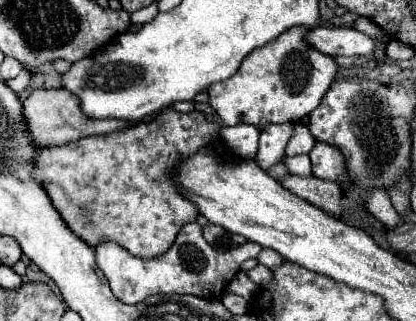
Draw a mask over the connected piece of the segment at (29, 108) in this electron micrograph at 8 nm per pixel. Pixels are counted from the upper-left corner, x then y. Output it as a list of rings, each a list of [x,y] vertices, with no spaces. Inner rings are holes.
[[[31,90],[31,94],[21,102],[23,106],[23,122],[27,126],[27,134],[33,146],[59,146],[69,144],[79,138],[87,138],[93,134],[109,134],[111,130],[121,130],[125,126],[131,126],[131,122],[91,122],[89,118],[83,118],[79,112],[79,104],[75,102],[73,94],[67,94],[67,90]]]

